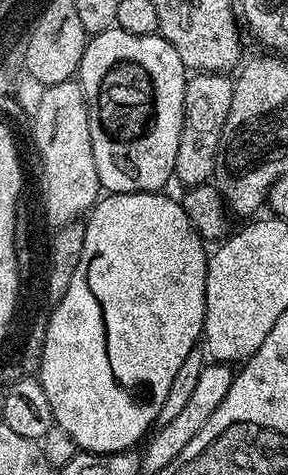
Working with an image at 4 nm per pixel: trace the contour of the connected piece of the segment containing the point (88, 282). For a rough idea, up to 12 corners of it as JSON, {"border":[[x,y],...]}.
{"border":[[109,194],[39,381],[78,451],[154,429],[205,329],[176,197]]}

